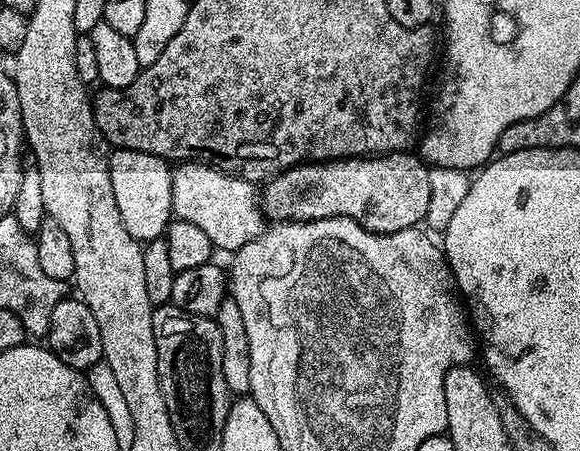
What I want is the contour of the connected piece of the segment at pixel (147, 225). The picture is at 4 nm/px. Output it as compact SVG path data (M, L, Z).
M113 149L108 156L110 172L110 188L114 188L114 204L118 204L118 216L122 216L122 224L130 236L134 236L141 244L153 242L167 231L169 222L173 221L172 212L172 170L163 158L138 152L137 150Z

